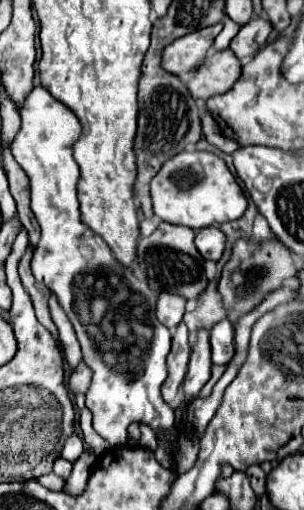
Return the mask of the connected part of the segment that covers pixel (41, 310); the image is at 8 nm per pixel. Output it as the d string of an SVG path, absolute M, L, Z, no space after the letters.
M32 247L26 249L26 253L24 253L22 261L20 261L20 267L18 267L20 277L22 277L22 285L26 287L26 291L28 291L30 297L32 297L32 303L34 303L38 321L54 335L54 339L56 339L58 345L62 347L62 343L60 343L60 339L58 339L56 325L52 323L50 311L48 311L48 297L50 297L50 291L46 289L46 285L38 285L38 281L34 281L34 275L32 275L32 271L30 271L30 259L32 259L32 251L30 251L30 249L32 249Z

